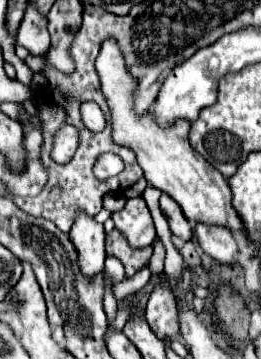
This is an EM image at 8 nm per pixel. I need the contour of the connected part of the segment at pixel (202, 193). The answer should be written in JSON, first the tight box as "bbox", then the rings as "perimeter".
{"bbox":[96,38,244,232],"perimeter":[[[106,38],[102,42],[100,54],[96,58],[96,72],[100,76],[100,86],[112,114],[112,140],[118,146],[126,146],[134,150],[146,180],[154,188],[172,196],[180,204],[184,216],[190,222],[218,224],[230,228],[232,232],[236,230],[244,232],[244,224],[236,214],[236,210],[232,208],[232,192],[226,178],[218,170],[214,170],[188,142],[190,122],[178,120],[178,124],[172,124],[170,128],[162,128],[154,120],[154,114],[150,110],[146,110],[144,114],[138,114],[134,110],[134,92],[138,80],[126,68],[122,50],[118,48],[118,42],[114,38]]]}

